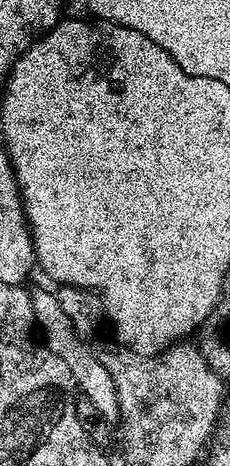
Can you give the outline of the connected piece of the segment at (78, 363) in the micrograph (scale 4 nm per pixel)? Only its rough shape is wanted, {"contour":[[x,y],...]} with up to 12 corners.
{"contour":[[33,288],[41,342],[80,395],[120,421],[112,375],[82,341],[58,295]]}

